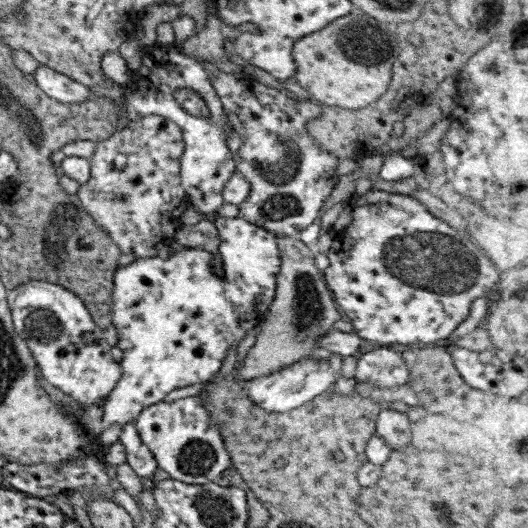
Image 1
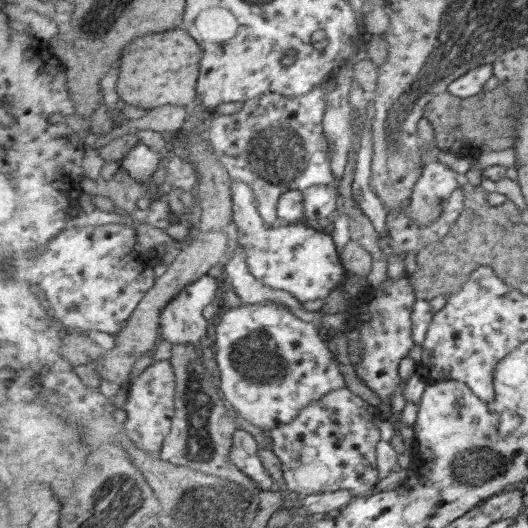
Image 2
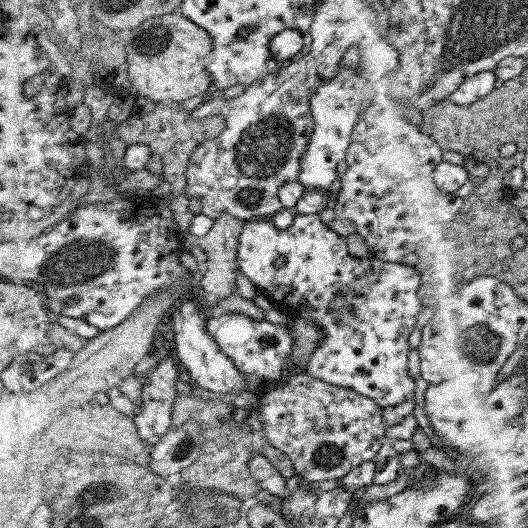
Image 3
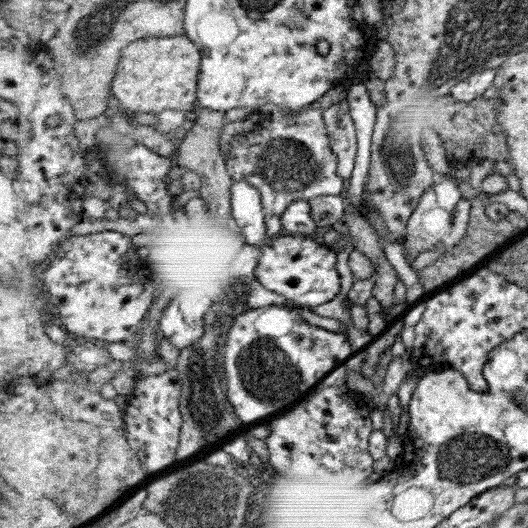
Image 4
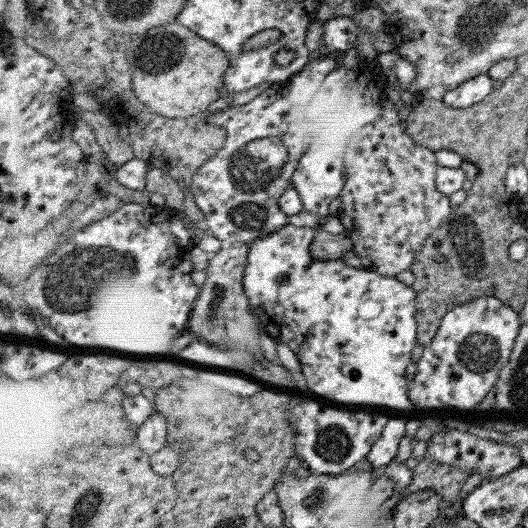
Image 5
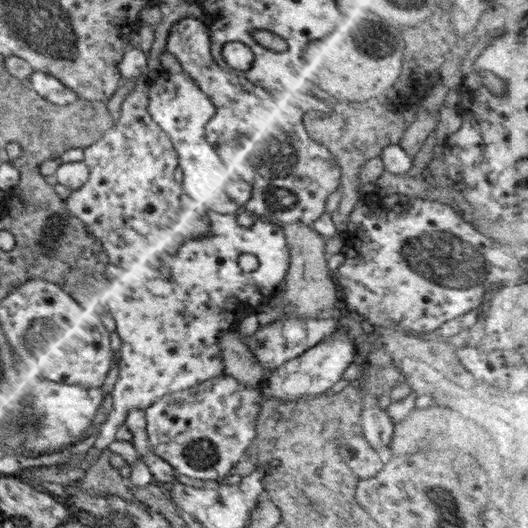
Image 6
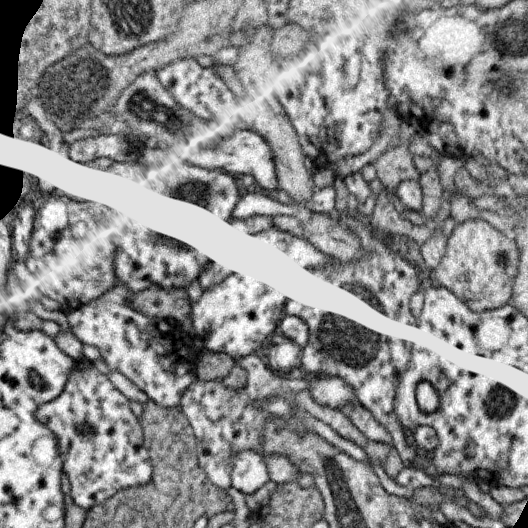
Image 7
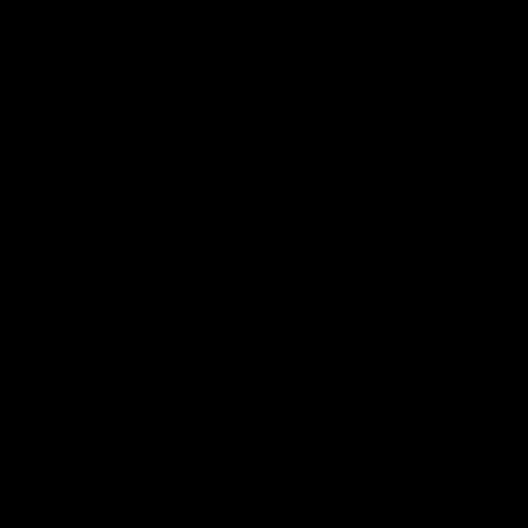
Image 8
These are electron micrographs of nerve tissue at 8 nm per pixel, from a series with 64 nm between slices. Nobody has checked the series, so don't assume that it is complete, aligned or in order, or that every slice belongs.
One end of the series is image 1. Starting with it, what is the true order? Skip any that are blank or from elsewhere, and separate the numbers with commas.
1, 5, 6, 3, 7, 2, 4

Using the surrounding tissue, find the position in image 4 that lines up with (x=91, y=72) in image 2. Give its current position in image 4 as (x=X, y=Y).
(x=93, y=75)

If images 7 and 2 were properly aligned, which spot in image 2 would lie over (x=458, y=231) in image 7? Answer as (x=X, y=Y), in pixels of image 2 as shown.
(x=144, y=103)

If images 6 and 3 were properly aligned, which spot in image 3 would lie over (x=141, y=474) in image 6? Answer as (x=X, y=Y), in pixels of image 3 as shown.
(x=388, y=474)

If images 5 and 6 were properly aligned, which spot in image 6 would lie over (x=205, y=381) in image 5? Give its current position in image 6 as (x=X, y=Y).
(x=328, y=389)

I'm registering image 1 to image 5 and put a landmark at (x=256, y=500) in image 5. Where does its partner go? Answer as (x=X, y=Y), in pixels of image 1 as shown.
(x=272, y=509)

